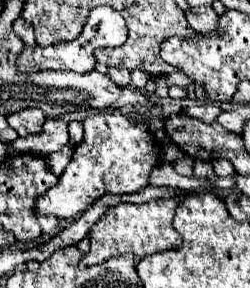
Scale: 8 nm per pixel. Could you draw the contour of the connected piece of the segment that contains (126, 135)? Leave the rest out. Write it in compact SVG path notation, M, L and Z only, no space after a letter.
M162 105L150 107L140 121L130 121L118 111L96 113L84 119L82 143L74 147L72 161L58 177L58 183L36 201L36 211L56 215L58 219L74 219L102 195L134 193L148 185L150 171L160 161L160 145L148 129L150 121L154 119L162 119Z

